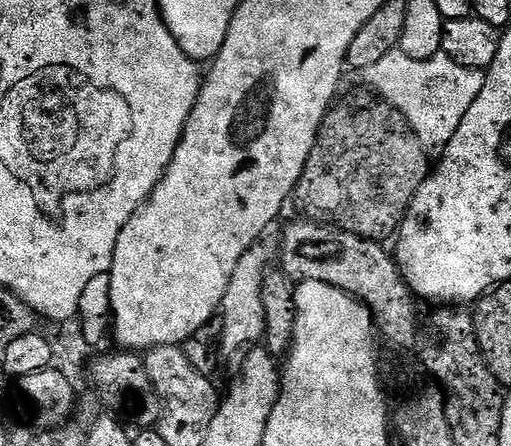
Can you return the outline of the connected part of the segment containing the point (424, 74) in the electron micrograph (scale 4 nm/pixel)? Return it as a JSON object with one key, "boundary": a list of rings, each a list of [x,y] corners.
{"boundary":[[[398,48],[389,52],[389,56],[383,57],[377,64],[373,64],[373,68],[365,72],[365,78],[372,86],[368,87],[384,102],[388,102],[392,108],[399,111],[400,116],[413,128],[424,150],[428,152],[442,151],[453,140],[457,128],[461,128],[461,120],[465,120],[465,112],[469,112],[469,104],[473,104],[473,100],[477,100],[481,92],[484,77],[484,71],[465,68],[454,62],[448,54],[440,52],[429,60],[413,60]]]}

